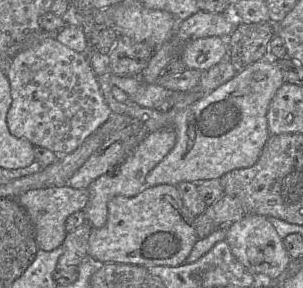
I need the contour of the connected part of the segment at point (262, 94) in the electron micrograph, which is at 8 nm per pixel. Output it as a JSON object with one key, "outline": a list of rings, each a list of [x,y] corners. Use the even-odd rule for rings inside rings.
{"outline":[[[268,56],[239,70],[232,79],[183,109],[150,109],[139,106],[131,99],[126,102],[117,102],[111,92],[113,84],[110,82],[110,74],[97,75],[96,78],[103,97],[112,110],[112,113],[127,115],[132,119],[130,124],[119,129],[109,139],[109,141],[121,141],[128,156],[137,148],[144,138],[153,131],[163,128],[172,128],[176,133],[174,147],[148,174],[144,189],[160,184],[177,186],[177,184],[182,181],[198,183],[220,178],[234,169],[253,166],[271,136],[267,123],[267,112],[270,102],[276,91],[284,83],[283,74],[277,66],[276,60]]]}

